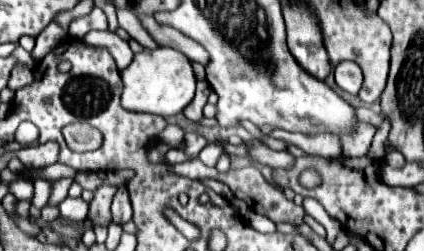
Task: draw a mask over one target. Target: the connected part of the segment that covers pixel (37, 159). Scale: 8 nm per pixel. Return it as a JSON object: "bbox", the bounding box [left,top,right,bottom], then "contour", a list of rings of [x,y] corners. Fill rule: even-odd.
{"bbox":[17,142,59,168],"contour":[[[53,142],[47,144],[37,144],[37,146],[29,146],[25,150],[19,150],[17,156],[21,156],[21,162],[27,168],[43,168],[49,164],[55,164],[59,160],[59,148]]]}

